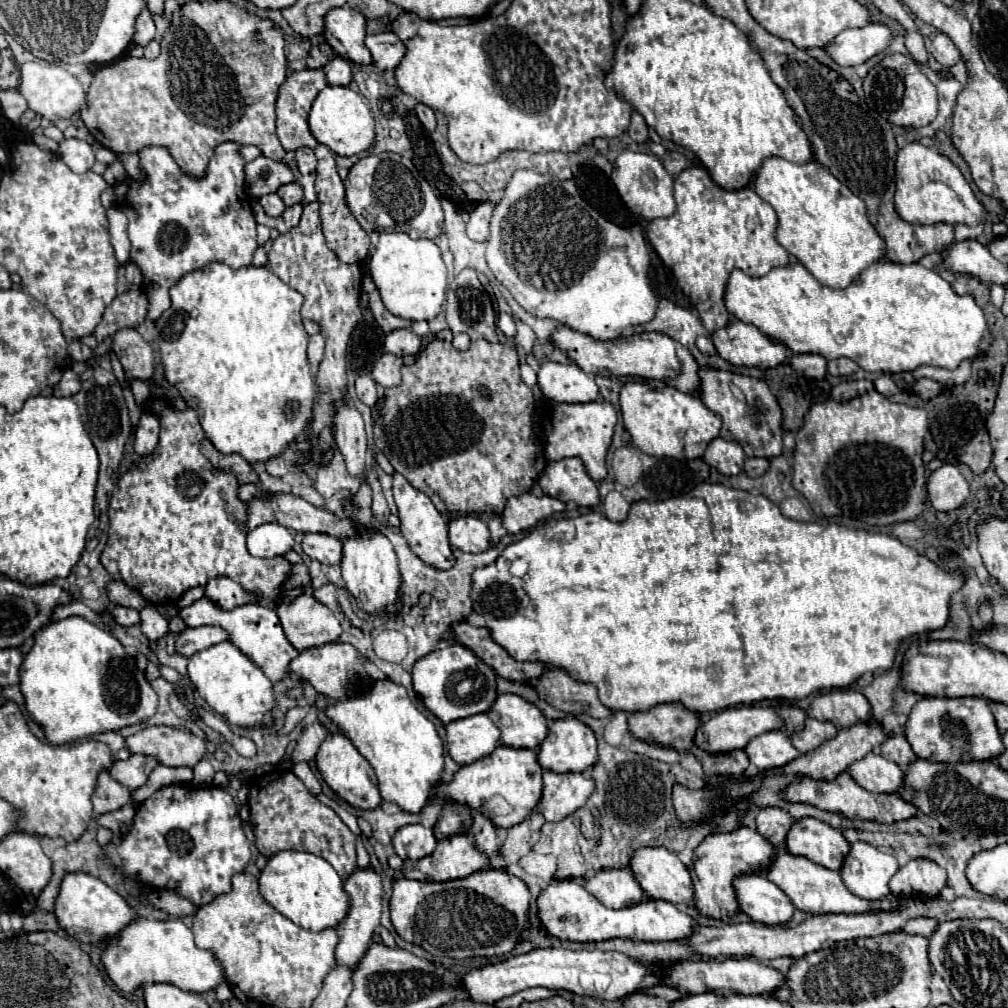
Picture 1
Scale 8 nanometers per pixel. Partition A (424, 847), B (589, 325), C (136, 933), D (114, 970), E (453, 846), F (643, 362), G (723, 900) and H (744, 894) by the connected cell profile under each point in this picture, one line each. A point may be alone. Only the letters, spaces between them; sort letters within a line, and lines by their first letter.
A
B
C D
E
F
G
H

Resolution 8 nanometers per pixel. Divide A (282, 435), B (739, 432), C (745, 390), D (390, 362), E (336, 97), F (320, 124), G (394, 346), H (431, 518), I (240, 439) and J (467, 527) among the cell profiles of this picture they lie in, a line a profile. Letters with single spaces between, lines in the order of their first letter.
A I
B C
D
E F
G
H
J

